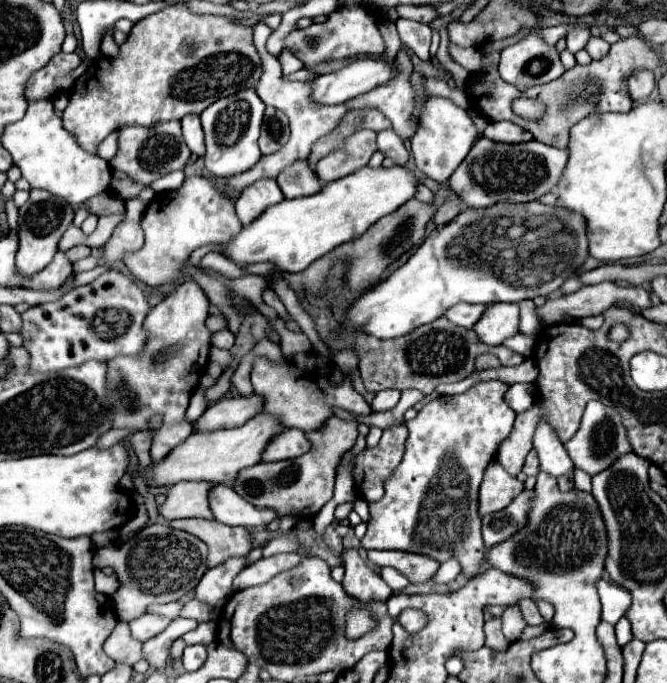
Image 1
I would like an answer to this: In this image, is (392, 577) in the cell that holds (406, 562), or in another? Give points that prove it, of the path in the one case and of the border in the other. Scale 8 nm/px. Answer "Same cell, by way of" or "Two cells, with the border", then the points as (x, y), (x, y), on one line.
Two cells, with the border (379, 570), (386, 567), (396, 569), (404, 577), (406, 577), (409, 583)

